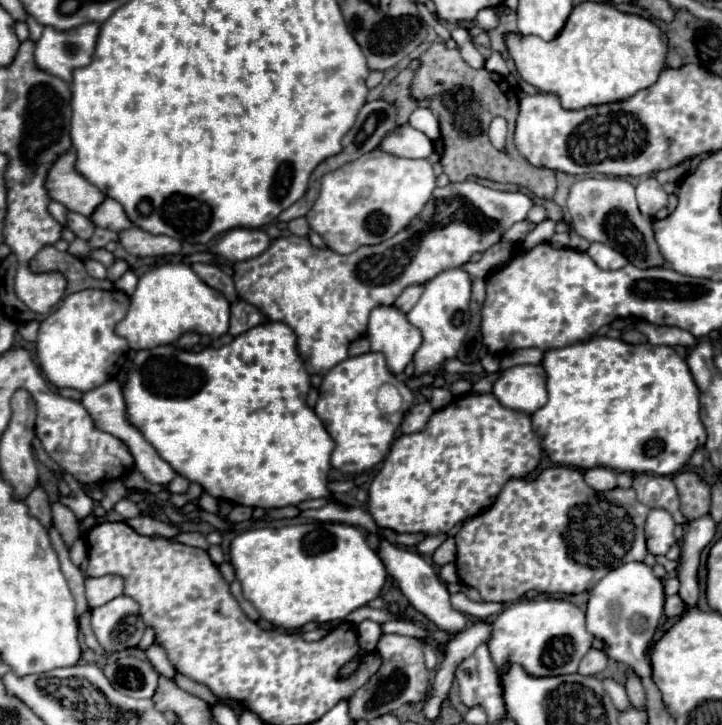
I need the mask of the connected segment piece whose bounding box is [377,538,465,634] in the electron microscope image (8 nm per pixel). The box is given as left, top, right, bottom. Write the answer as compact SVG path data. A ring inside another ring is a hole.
M381 538L379 540L379 546L377 546L377 554L379 558L383 560L389 576L399 584L403 596L411 602L411 606L421 612L423 616L427 616L431 622L435 622L439 628L443 630L449 630L451 634L457 634L465 628L465 616L457 610L453 610L451 602L449 602L449 592L447 592L447 586L439 580L439 576L435 574L435 570L423 560L421 554L415 554L407 548L401 548L401 546L395 546L391 544L389 540Z

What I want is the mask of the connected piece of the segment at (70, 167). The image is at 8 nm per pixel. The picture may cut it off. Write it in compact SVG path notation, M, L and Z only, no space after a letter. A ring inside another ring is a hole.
M69 150L67 154L63 154L51 166L45 186L47 186L49 196L61 202L67 210L73 210L91 218L95 208L107 196L75 170L75 160L77 160L75 150Z

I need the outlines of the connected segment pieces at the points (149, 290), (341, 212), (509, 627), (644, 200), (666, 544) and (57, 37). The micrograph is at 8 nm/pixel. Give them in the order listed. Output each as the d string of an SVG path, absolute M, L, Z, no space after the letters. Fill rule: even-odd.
M163 264L153 270L147 270L131 294L131 304L125 320L115 328L119 336L129 342L133 350L155 348L161 344L173 344L185 332L207 334L213 340L221 338L229 330L229 302L227 298L209 288L189 264Z
M381 150L343 164L321 178L321 192L305 214L327 248L351 254L363 244L381 244L403 230L427 204L435 188L435 172L429 160L399 158Z
M537 598L537 600L519 600L515 604L507 604L501 614L491 622L493 632L489 636L489 654L501 674L505 674L513 664L519 664L529 672L529 676L563 676L569 672L577 672L581 658L591 650L593 636L585 630L585 612L577 608L569 600L559 598Z
M647 178L641 184L637 184L637 202L643 214L653 216L655 212L667 206L667 192L655 178Z
M651 510L645 522L645 538L647 550L655 556L667 554L669 548L677 542L673 536L675 522L667 510Z
M87 22L65 32L45 26L41 40L35 44L35 64L43 72L71 82L71 72L89 64L97 36L99 24L95 22Z

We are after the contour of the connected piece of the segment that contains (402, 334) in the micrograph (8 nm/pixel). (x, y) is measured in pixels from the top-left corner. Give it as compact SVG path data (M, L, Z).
M379 306L371 312L367 338L371 342L371 350L381 352L387 358L387 368L393 374L401 374L407 368L407 364L413 360L417 348L421 346L421 332L413 324L409 324L405 314L395 306Z

